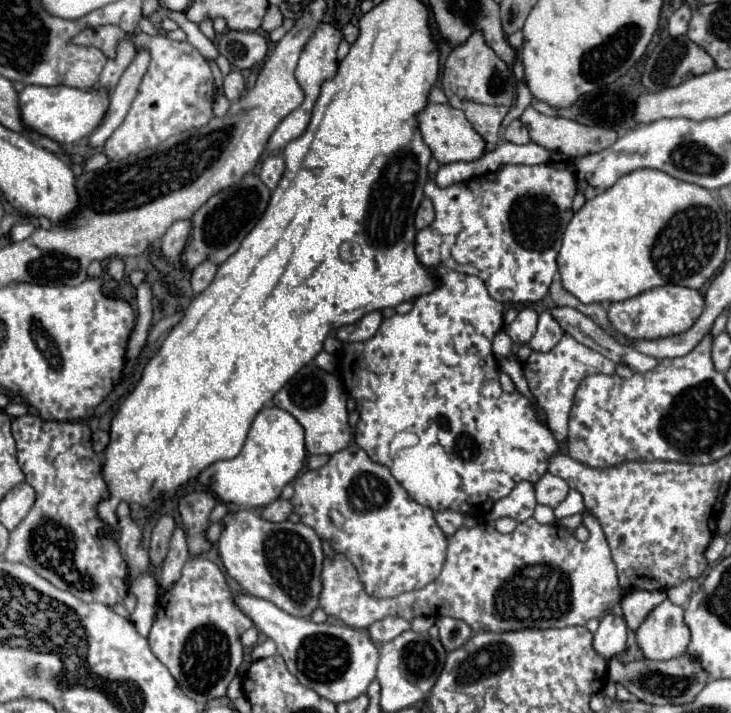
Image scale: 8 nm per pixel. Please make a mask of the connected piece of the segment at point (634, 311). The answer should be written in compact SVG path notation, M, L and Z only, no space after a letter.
M667 284L643 292L635 298L613 302L607 314L613 330L625 334L629 340L659 340L689 330L701 316L701 310L703 310L703 296L699 290Z

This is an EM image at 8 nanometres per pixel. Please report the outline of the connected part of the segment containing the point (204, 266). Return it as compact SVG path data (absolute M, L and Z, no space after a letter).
M209 260L201 262L201 264L191 272L191 288L193 288L193 292L195 292L195 294L203 292L203 290L211 284L215 272L217 272L217 266L215 266L213 262L209 262Z

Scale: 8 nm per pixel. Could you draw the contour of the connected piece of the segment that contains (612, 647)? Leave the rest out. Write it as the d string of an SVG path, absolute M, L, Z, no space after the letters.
M605 614L601 618L601 624L593 636L593 648L611 660L615 654L625 650L627 642L627 624L621 614Z

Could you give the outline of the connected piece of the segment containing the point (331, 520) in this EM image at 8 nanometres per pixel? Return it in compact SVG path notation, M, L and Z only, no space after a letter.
M355 442L349 448L335 452L323 468L307 470L297 476L293 488L295 494L291 502L295 504L301 522L311 526L321 540L327 540L337 554L345 554L351 560L369 596L393 598L409 590L419 590L439 576L447 554L447 536L437 526L435 512L417 504L391 476L389 468L369 460L367 452Z

